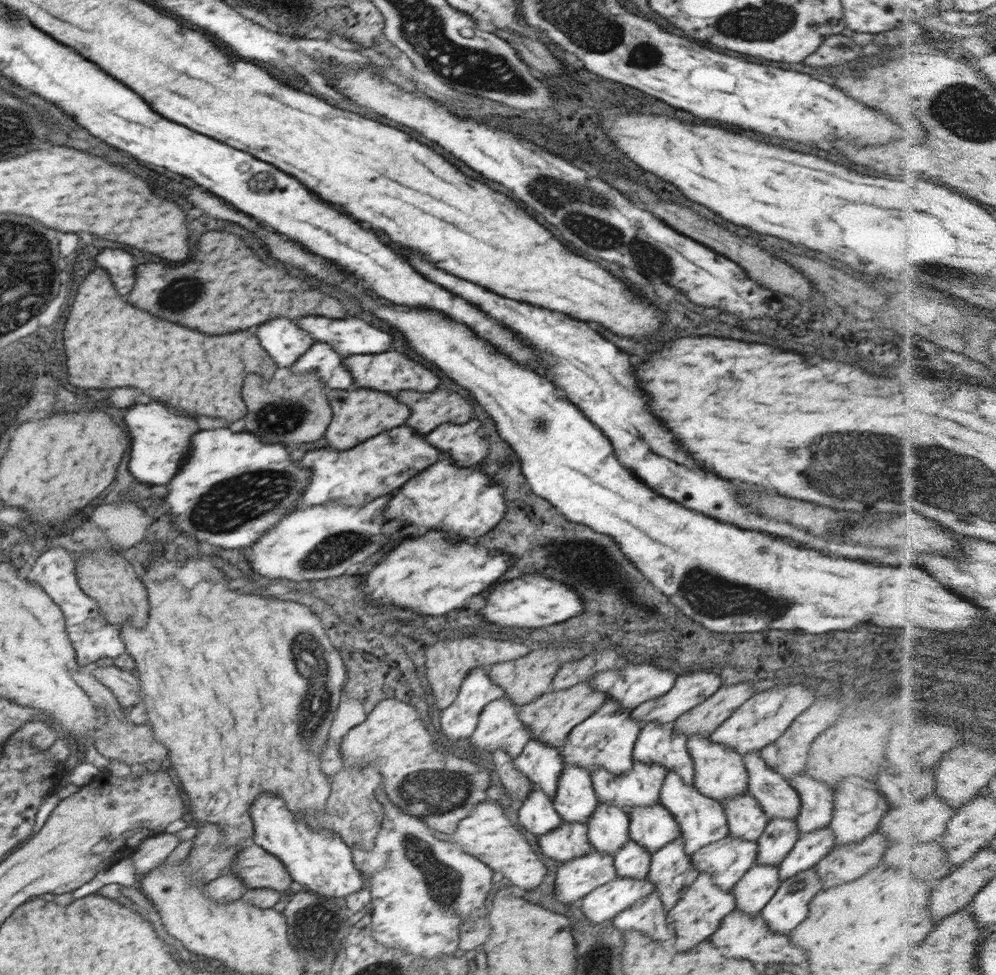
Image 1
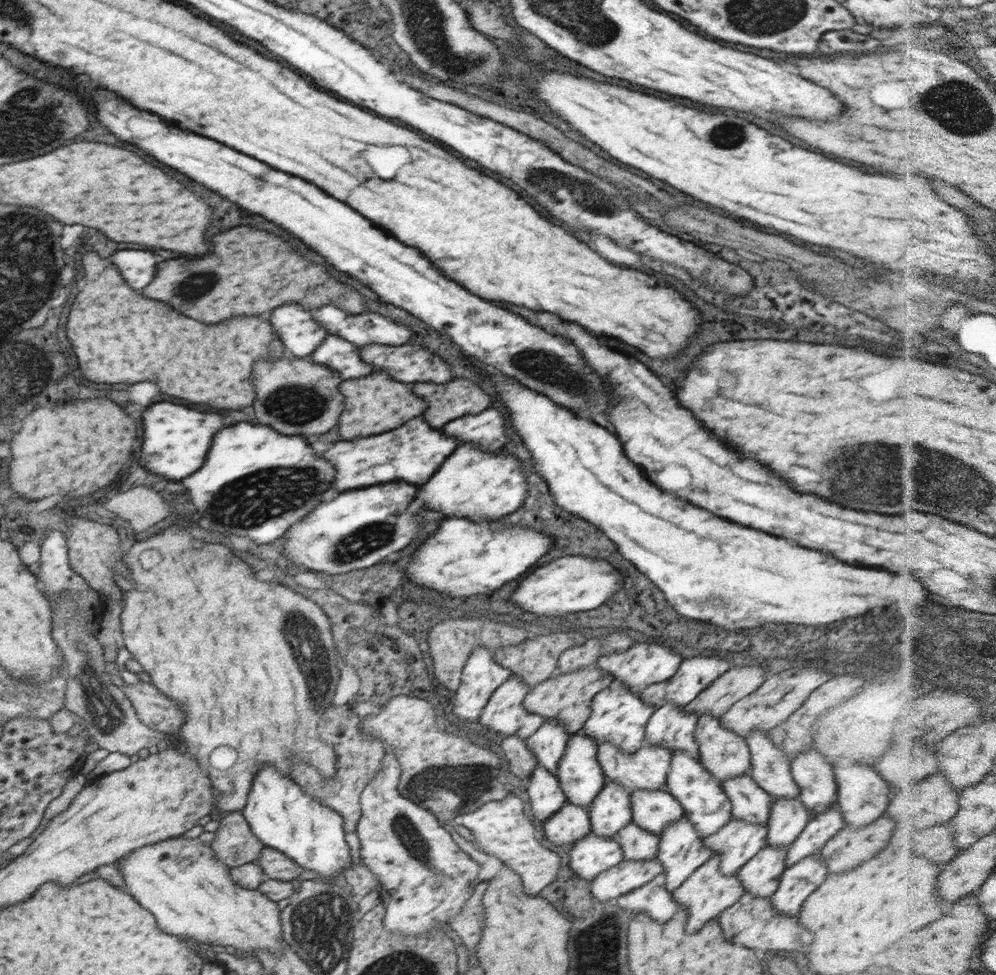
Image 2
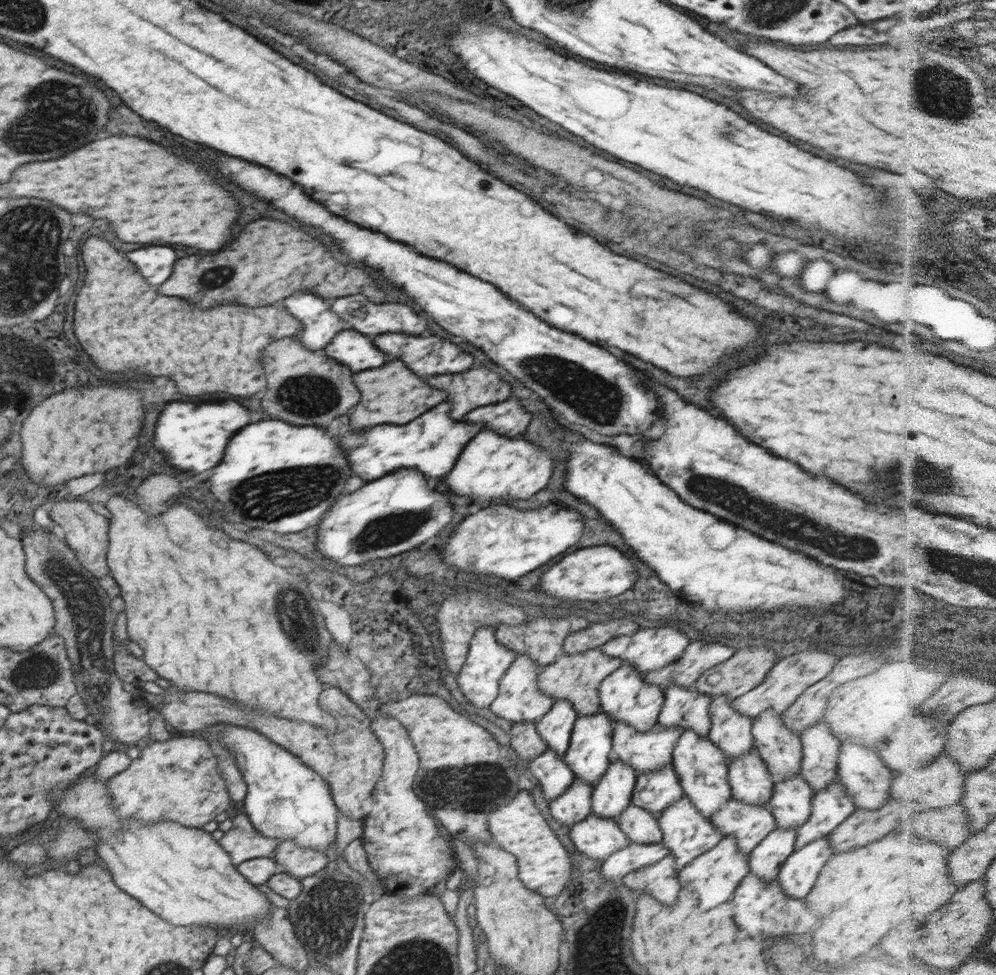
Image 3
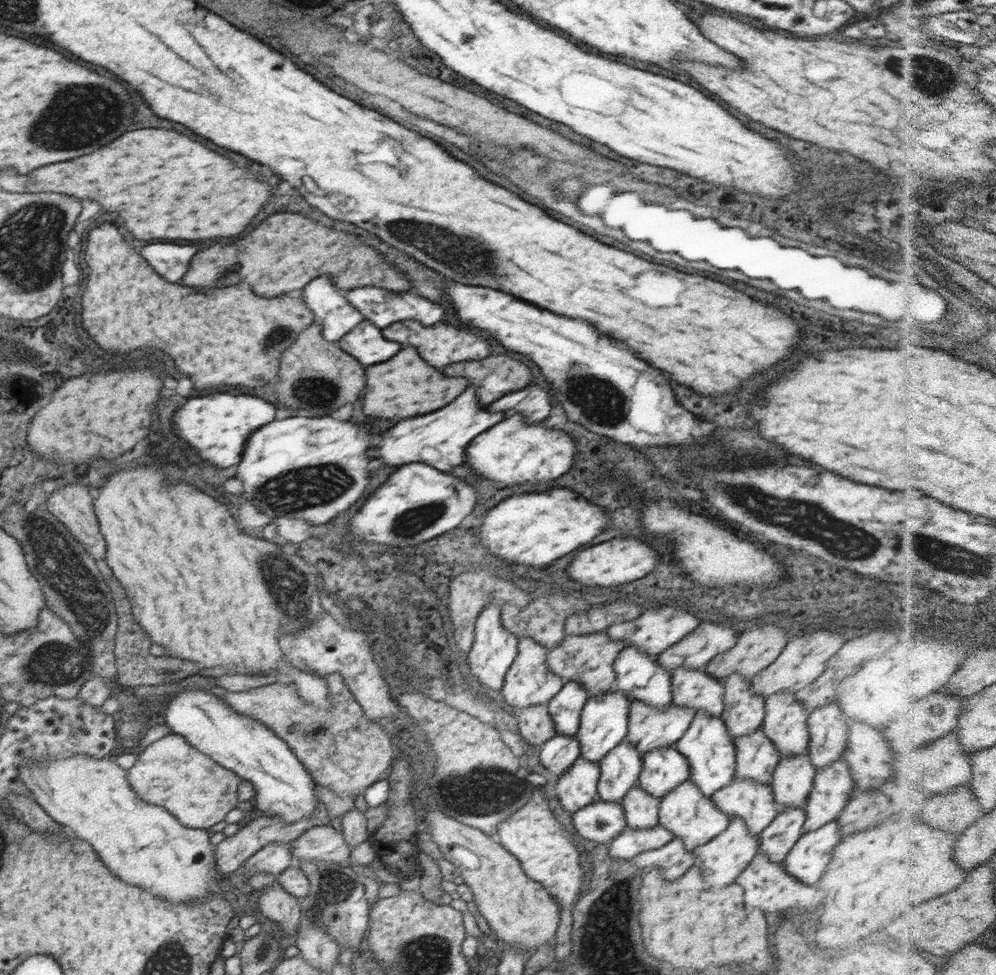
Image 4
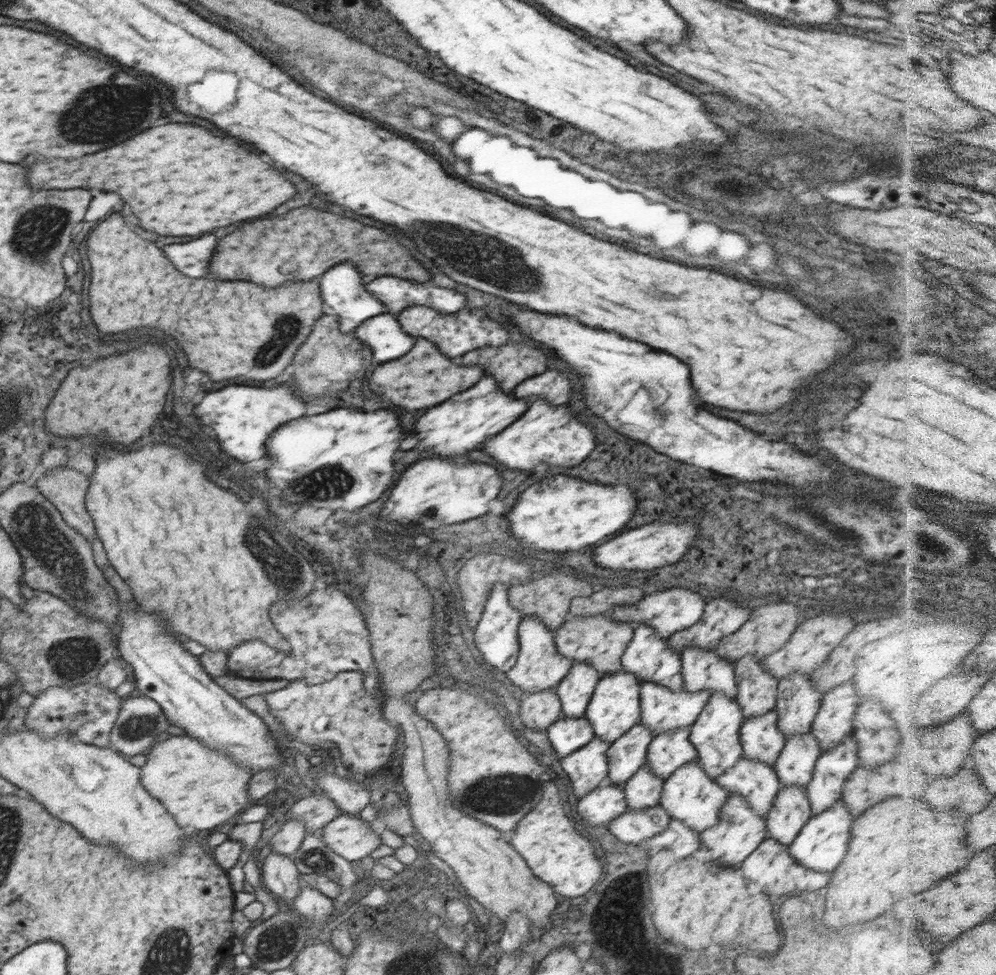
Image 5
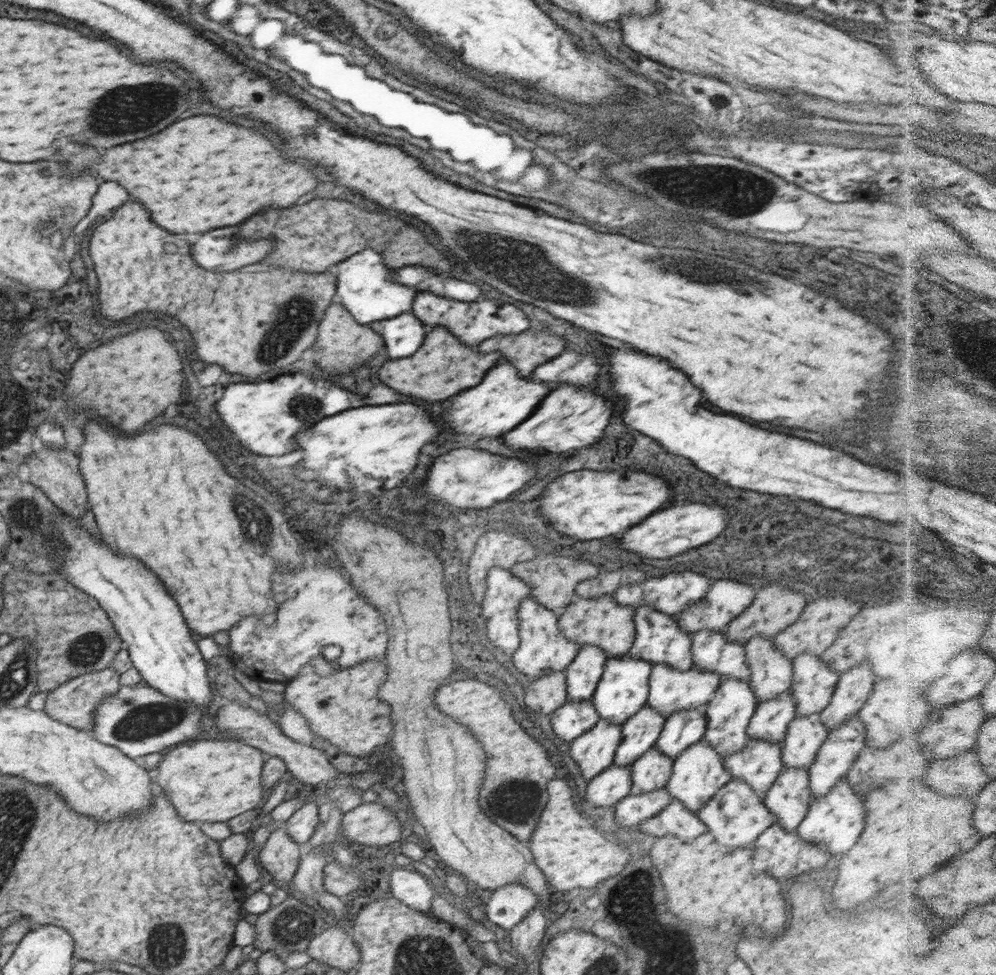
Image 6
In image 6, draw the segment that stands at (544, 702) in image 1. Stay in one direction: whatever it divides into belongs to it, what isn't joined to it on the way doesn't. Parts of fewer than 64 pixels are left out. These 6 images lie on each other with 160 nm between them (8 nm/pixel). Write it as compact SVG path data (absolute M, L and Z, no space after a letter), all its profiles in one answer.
M604 595L598 599L576 598L559 615L561 633L578 645L595 645L608 658L624 657L632 649L635 639L635 608L618 605L614 595Z

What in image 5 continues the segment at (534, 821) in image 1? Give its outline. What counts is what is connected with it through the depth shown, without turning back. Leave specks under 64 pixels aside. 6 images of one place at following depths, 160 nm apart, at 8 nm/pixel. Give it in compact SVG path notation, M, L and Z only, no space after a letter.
M584 715L580 718L561 717L546 730L557 757L564 759L571 752L586 746L594 737L592 725Z

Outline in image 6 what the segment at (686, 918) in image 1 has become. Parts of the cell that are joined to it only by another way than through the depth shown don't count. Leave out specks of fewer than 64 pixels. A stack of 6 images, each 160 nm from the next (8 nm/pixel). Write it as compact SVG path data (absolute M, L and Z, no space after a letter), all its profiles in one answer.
M733 778L727 782L698 812L697 817L706 825L707 830L716 836L726 848L749 846L767 828L777 822L763 803L764 797L746 781Z

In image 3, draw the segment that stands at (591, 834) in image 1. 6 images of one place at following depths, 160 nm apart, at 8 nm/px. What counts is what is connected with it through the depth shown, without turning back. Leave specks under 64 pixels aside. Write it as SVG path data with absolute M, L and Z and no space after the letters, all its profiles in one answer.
M619 760L611 762L597 785L593 787L592 813L602 818L616 819L629 807L638 775L629 764Z

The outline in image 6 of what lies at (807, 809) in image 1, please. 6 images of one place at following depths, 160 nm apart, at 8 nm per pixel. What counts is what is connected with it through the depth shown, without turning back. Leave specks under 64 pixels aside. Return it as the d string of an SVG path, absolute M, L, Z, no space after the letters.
M864 660L840 674L829 705L819 713L828 732L857 716L871 695L876 677L870 665L869 660Z

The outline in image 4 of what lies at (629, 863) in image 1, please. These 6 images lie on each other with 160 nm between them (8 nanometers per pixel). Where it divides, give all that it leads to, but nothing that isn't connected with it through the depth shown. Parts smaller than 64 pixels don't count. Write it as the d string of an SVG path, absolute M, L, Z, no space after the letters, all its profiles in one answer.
M639 783L621 800L627 826L632 830L654 828L659 824L658 813L661 798L654 798L639 787Z

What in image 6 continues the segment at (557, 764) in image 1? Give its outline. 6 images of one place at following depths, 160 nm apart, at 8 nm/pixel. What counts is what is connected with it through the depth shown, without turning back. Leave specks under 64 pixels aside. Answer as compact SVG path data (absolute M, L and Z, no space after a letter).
M595 645L581 647L574 661L564 670L567 700L591 698L608 660L606 653Z

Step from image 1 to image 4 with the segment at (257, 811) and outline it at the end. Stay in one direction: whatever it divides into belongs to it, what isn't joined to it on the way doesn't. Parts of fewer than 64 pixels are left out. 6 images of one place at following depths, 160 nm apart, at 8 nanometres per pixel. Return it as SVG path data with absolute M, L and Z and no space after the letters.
M184 689L162 705L166 706L164 722L172 733L183 736L214 762L254 785L255 808L266 817L277 816L284 822L294 823L316 810L319 801L314 779L286 741L265 725L236 713L224 700L200 689Z

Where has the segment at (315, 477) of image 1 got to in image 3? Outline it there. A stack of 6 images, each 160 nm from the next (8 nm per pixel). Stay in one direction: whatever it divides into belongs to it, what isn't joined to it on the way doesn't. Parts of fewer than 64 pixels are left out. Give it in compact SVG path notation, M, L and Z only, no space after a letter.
M442 402L436 408L412 420L410 426L408 424L406 426L392 426L392 424L374 426L372 430L366 432L364 436L366 440L358 448L348 450L346 454L354 476L360 476L362 480L376 480L398 468L416 468L426 478L443 477L448 474L462 452L462 448L466 446L466 442L470 442L472 436L476 436L482 430L480 424L456 422L456 420L450 420L448 414L450 414L450 404Z

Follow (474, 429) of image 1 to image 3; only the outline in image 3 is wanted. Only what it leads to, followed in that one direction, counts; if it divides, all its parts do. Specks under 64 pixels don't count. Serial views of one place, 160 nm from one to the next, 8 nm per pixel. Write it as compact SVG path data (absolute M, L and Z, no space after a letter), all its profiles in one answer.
M512 397L496 404L475 408L464 416L464 420L478 422L484 428L496 430L504 436L520 436L528 428L532 417L518 401Z

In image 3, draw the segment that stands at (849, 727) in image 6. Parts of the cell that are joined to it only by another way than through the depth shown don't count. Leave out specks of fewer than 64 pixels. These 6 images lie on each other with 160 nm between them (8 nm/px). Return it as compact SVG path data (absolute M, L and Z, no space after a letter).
M837 777L832 784L814 793L811 815L797 830L795 850L828 836L855 809L853 800Z

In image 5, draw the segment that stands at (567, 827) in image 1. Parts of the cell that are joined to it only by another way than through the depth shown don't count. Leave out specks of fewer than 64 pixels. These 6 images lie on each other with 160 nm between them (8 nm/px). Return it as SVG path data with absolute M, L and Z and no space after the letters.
M595 736L586 746L560 760L576 798L582 798L607 780L607 750L610 742Z

